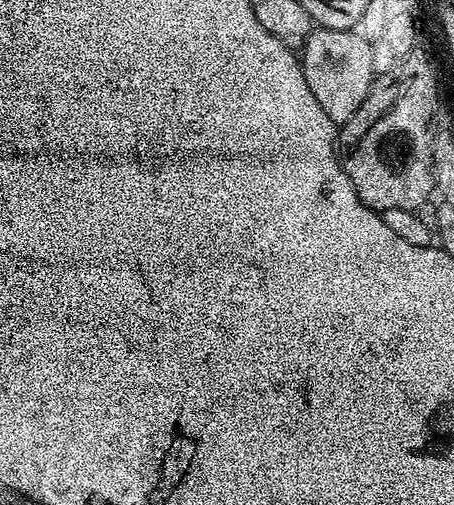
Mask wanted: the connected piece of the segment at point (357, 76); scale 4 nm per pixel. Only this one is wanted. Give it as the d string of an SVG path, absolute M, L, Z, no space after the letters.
M315 27L300 49L300 59L304 78L308 81L308 90L320 102L320 107L336 126L342 126L345 120L355 119L364 98L368 98L370 88L375 82L376 73L372 66L371 41L365 40L358 30L345 28Z

